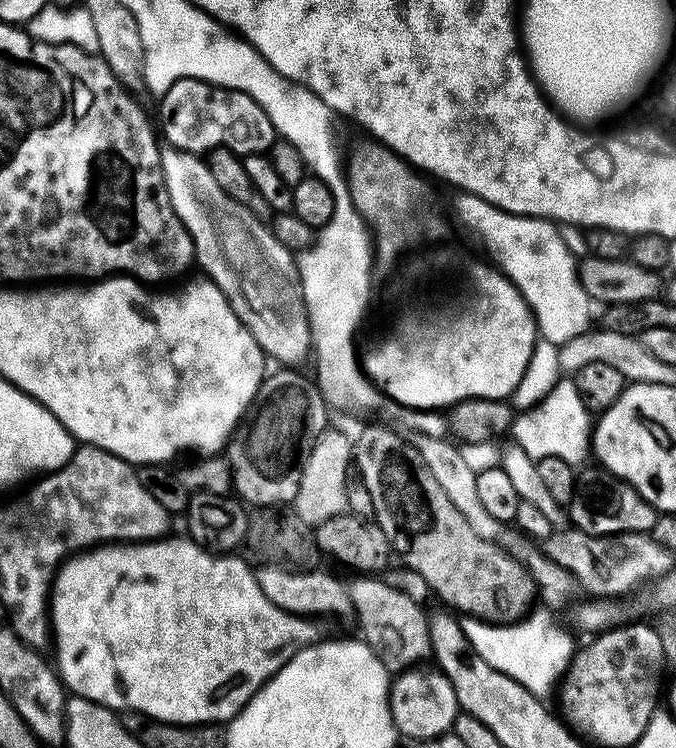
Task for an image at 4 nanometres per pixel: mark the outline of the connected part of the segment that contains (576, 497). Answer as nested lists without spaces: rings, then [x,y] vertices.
[[[599,466],[591,467],[585,467],[585,472],[577,475],[572,500],[566,505],[571,527],[580,528],[591,536],[609,536],[615,532],[651,533],[658,515],[652,504],[622,478]]]

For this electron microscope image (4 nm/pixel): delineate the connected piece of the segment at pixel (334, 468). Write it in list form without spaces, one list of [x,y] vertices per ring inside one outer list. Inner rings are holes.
[[[335,426],[329,427],[314,442],[304,464],[302,478],[298,482],[298,494],[294,501],[294,511],[302,522],[315,526],[326,522],[326,518],[343,516],[348,512],[346,506],[346,478],[354,464],[354,444],[344,432]]]

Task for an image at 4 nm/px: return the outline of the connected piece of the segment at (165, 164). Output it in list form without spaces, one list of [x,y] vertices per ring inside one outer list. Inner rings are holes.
[[[164,146],[160,150],[160,165],[164,171],[170,202],[191,236],[197,265],[200,264],[205,271],[203,273],[222,290],[235,316],[247,327],[265,355],[269,359],[286,363],[283,364],[286,366],[297,365],[294,363],[304,359],[311,351],[312,331],[295,255],[274,238],[271,227],[261,217],[254,215],[246,206],[234,202],[234,198],[230,198],[230,194],[218,186],[214,174],[210,174],[207,163],[199,155]]]

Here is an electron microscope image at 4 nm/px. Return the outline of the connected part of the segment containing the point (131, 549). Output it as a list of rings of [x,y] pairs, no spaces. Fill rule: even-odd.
[[[161,538],[161,539],[158,539],[158,540],[149,540],[149,541],[147,541],[147,542],[145,542],[145,543],[143,543],[143,544],[102,544],[102,545],[99,545],[99,546],[97,546],[97,547],[95,547],[95,548],[89,548],[89,549],[87,549],[87,550],[85,550],[85,551],[83,551],[83,552],[78,552],[78,553],[75,553],[75,554],[73,554],[73,555],[71,555],[71,556],[69,556],[69,557],[68,557],[68,559],[67,559],[67,560],[65,560],[65,561],[64,561],[64,563],[63,563],[63,564],[61,564],[61,565],[60,565],[60,567],[59,567],[59,568],[57,568],[57,569],[56,569],[56,578],[55,578],[55,580],[53,580],[53,581],[52,581],[52,591],[51,591],[51,593],[50,593],[50,636],[51,636],[51,639],[52,639],[52,640],[53,640],[53,641],[54,641],[54,648],[55,648],[55,644],[56,644],[56,662],[55,662],[55,660],[54,660],[54,668],[55,668],[55,670],[56,670],[56,672],[57,672],[57,673],[58,673],[58,675],[59,675],[59,677],[60,677],[60,679],[61,679],[61,681],[62,681],[62,683],[63,683],[63,685],[64,685],[64,687],[65,687],[65,689],[67,689],[67,691],[68,691],[68,692],[69,692],[69,693],[71,693],[71,695],[72,695],[72,696],[81,696],[81,697],[82,697],[82,698],[86,698],[86,699],[87,699],[87,700],[92,700],[92,701],[94,701],[94,703],[95,703],[95,704],[104,704],[104,705],[105,705],[105,706],[106,706],[106,707],[108,707],[108,708],[111,708],[111,709],[113,709],[113,710],[127,710],[127,711],[129,711],[129,712],[141,712],[141,713],[142,713],[142,714],[146,714],[146,715],[147,715],[147,716],[153,716],[153,718],[155,718],[155,719],[156,719],[156,720],[161,720],[161,721],[162,721],[162,722],[166,722],[166,723],[167,723],[167,724],[215,724],[215,725],[217,725],[217,726],[220,726],[220,725],[223,725],[223,724],[224,724],[224,723],[225,723],[225,722],[227,722],[227,721],[229,721],[229,720],[233,720],[233,719],[234,719],[234,718],[235,718],[235,716],[237,716],[237,714],[239,714],[239,713],[240,713],[240,712],[241,712],[241,710],[242,710],[242,709],[243,709],[243,708],[245,708],[245,706],[247,706],[247,705],[248,705],[248,703],[250,703],[250,701],[252,701],[252,699],[253,699],[253,698],[254,698],[254,694],[255,694],[255,693],[256,693],[256,692],[257,692],[257,691],[258,691],[258,690],[259,690],[259,689],[260,689],[260,687],[261,687],[261,686],[262,686],[262,685],[263,685],[263,684],[264,684],[264,683],[265,683],[265,682],[267,682],[267,680],[268,680],[268,679],[269,679],[269,678],[271,678],[271,677],[272,677],[272,676],[273,676],[273,675],[274,675],[274,674],[275,674],[275,672],[277,672],[277,670],[279,670],[279,669],[280,669],[280,668],[281,668],[281,667],[282,667],[282,666],[286,666],[286,662],[290,662],[290,658],[294,658],[294,654],[298,654],[298,653],[299,653],[299,652],[300,652],[300,651],[301,651],[301,650],[303,650],[303,648],[308,648],[308,647],[309,647],[309,646],[310,646],[310,645],[312,645],[312,644],[318,644],[318,643],[321,643],[321,640],[322,640],[322,635],[321,635],[321,636],[320,636],[320,628],[319,628],[319,626],[318,626],[318,625],[316,625],[316,624],[319,624],[319,623],[317,623],[317,621],[316,621],[316,620],[315,620],[315,619],[312,619],[312,618],[305,618],[305,617],[302,617],[302,616],[296,616],[296,615],[295,615],[295,614],[293,614],[293,613],[292,613],[292,612],[284,612],[284,611],[282,611],[282,609],[280,609],[280,608],[279,608],[279,607],[278,607],[278,606],[274,606],[274,605],[273,605],[273,604],[272,604],[272,603],[271,603],[271,602],[270,602],[270,598],[266,598],[266,594],[262,594],[262,586],[258,586],[258,582],[257,582],[257,581],[256,581],[256,574],[255,574],[255,571],[253,571],[253,569],[252,569],[252,568],[251,568],[251,567],[250,567],[250,564],[249,564],[249,561],[248,561],[248,560],[247,560],[247,559],[244,559],[244,558],[241,558],[241,560],[239,560],[239,558],[238,558],[238,557],[239,557],[239,555],[236,555],[236,554],[217,554],[217,553],[214,553],[214,552],[209,552],[209,551],[208,551],[208,549],[207,549],[207,548],[205,548],[205,547],[203,547],[203,546],[201,546],[201,545],[199,545],[199,544],[197,544],[197,543],[196,543],[196,541],[195,541],[195,540],[193,540],[193,539],[191,539],[191,538],[183,538],[183,539],[184,539],[184,540],[172,540],[172,539],[173,539],[173,538]]]

